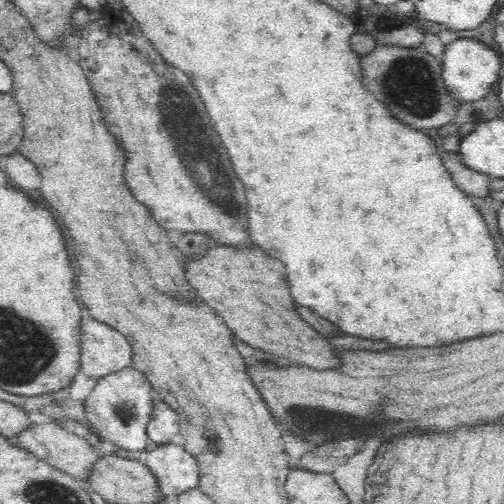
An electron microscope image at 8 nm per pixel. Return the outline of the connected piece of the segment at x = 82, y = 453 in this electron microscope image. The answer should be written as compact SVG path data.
M55 420L33 421L26 430L22 430L11 441L16 447L35 454L38 458L45 460L50 466L66 474L71 474L82 483L84 483L88 472L90 472L88 468L98 460L101 454L99 450L94 449L83 437L69 432L67 426L63 427Z

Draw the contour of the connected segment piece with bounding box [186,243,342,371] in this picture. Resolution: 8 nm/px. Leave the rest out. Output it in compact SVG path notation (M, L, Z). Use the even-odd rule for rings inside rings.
M212 243L204 258L192 260L188 264L186 278L194 286L202 302L208 304L242 342L246 342L253 348L260 348L282 361L314 368L314 370L339 370L342 366L341 351L331 344L328 335L315 330L297 311L298 304L292 298L287 281L287 270L283 262L258 248L258 245L238 249Z

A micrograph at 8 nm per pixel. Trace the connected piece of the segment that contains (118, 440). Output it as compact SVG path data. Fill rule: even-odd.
M126 366L98 379L93 392L85 399L78 413L83 413L89 420L94 433L100 438L113 442L114 445L126 451L145 451L147 424L150 420L155 403L151 399L152 386L148 378L136 368Z

